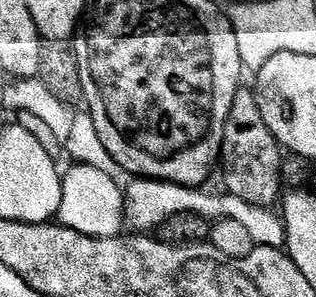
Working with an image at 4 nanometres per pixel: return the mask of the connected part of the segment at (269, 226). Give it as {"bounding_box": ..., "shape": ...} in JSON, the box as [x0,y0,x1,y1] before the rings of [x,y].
{"bounding_box":[122,178,285,248],"shape":[[[130,178],[127,187],[122,188],[123,217],[130,232],[141,235],[155,231],[158,226],[173,218],[173,216],[193,213],[202,219],[213,221],[231,219],[237,221],[256,246],[260,248],[282,248],[285,244],[284,222],[277,218],[268,208],[255,207],[245,204],[241,199],[228,194],[207,195],[204,190],[171,184],[170,181],[156,181],[153,178]]]}

